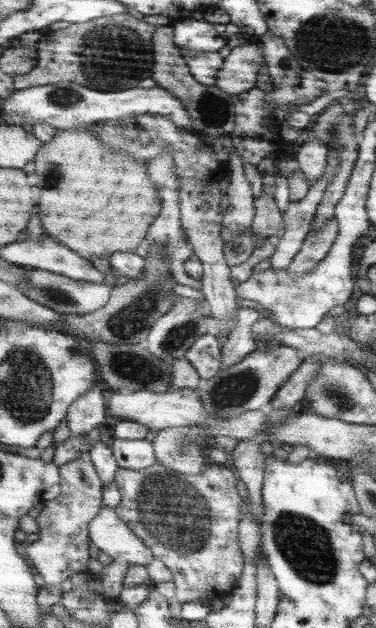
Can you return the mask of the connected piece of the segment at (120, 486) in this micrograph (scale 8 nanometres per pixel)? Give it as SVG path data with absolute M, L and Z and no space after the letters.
M207 462L197 474L181 474L153 463L141 470L118 467L113 483L120 494L115 512L151 551L151 555L170 571L177 602L222 599L235 588L243 556L238 545L239 506L243 502L237 491L236 476L231 469Z

